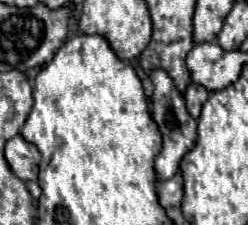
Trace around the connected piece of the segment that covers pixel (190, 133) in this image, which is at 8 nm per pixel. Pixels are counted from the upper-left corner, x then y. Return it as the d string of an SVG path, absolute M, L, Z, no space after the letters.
M154 68L152 70L152 84L154 84L154 92L152 92L152 118L156 120L160 132L162 132L162 140L164 140L164 148L160 152L160 156L156 158L156 172L160 176L160 180L172 178L178 168L182 158L194 148L196 144L196 120L188 114L186 110L186 98L182 92L178 92L174 80L168 76L166 70L162 68Z

